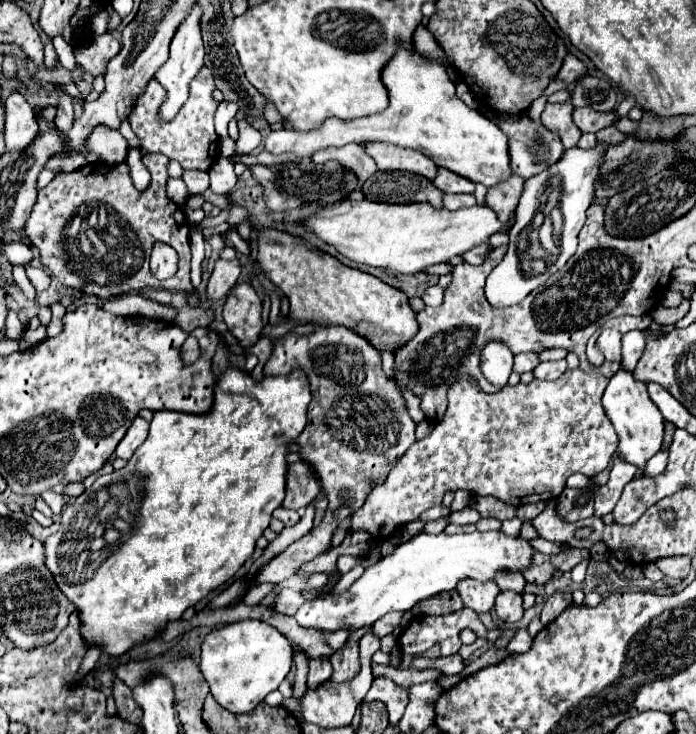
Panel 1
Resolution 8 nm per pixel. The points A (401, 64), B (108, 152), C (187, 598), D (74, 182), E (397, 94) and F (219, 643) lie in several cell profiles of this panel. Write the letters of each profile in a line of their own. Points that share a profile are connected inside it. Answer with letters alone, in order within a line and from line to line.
A E
B
C
D
F

